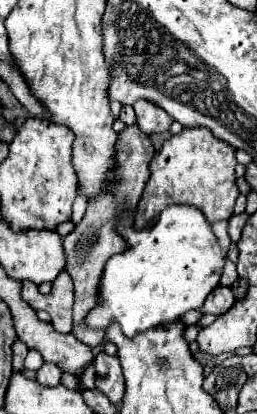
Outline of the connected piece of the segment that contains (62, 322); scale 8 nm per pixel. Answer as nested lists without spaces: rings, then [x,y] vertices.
[[[61,270],[53,282],[53,290],[45,296],[33,282],[21,282],[21,296],[33,310],[45,310],[51,316],[51,324],[57,332],[71,330],[71,308],[73,308],[73,282],[67,270]]]

